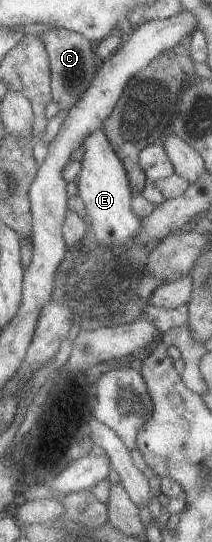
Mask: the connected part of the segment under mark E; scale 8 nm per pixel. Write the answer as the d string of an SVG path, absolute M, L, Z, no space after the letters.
M101 128L91 131L82 141L82 159L80 169L73 179L77 187L77 195L84 205L86 217L83 238L72 248L67 248L63 260L55 273L52 301L68 306L71 309L73 326L82 330L114 327L129 324L140 317L144 307L148 305L150 292L160 283L145 270L145 257L150 251L147 246L134 243L133 237L139 228L141 218L130 212L130 199L134 196L126 179L126 172L112 151Z

